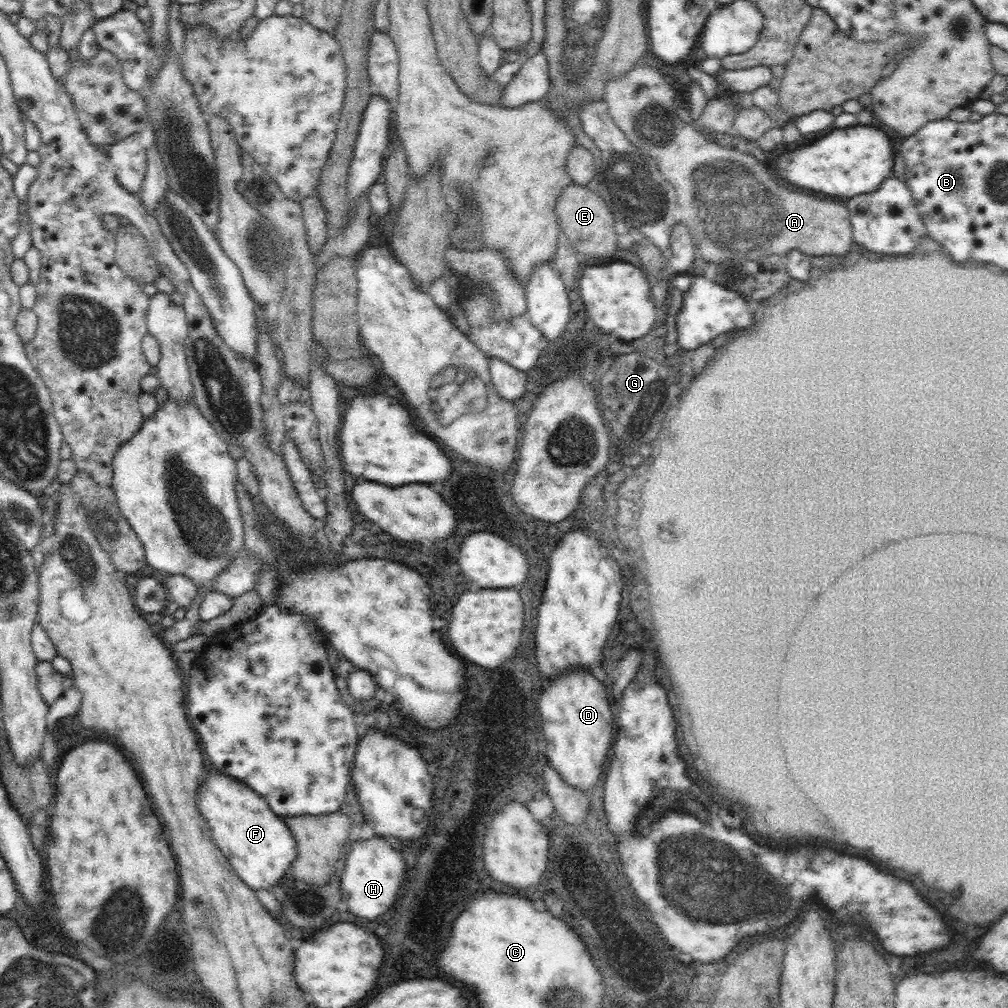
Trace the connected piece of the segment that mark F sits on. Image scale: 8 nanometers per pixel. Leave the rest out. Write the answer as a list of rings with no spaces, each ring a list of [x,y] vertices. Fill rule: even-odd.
[[[215,769],[205,773],[204,783],[200,785],[196,798],[199,801],[198,808],[212,830],[214,842],[230,861],[237,875],[252,890],[262,888],[262,890],[270,891],[282,877],[290,873],[292,863],[298,856],[296,839],[292,836],[288,825],[269,807],[262,796],[250,789],[244,782]]]

